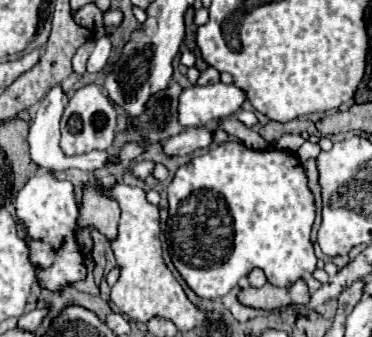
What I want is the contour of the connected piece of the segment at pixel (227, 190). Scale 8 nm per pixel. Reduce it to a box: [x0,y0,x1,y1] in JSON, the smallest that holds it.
[166,142,316,300]

